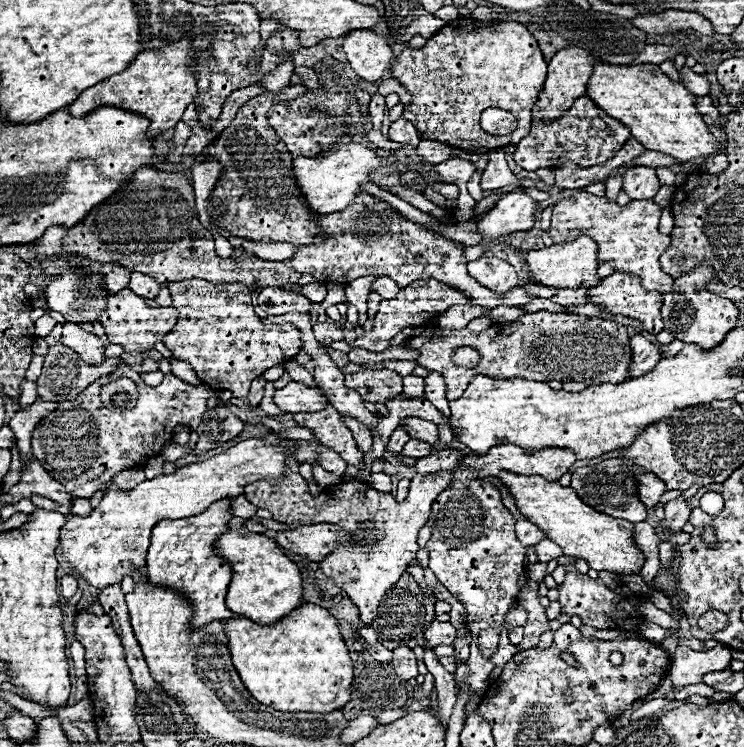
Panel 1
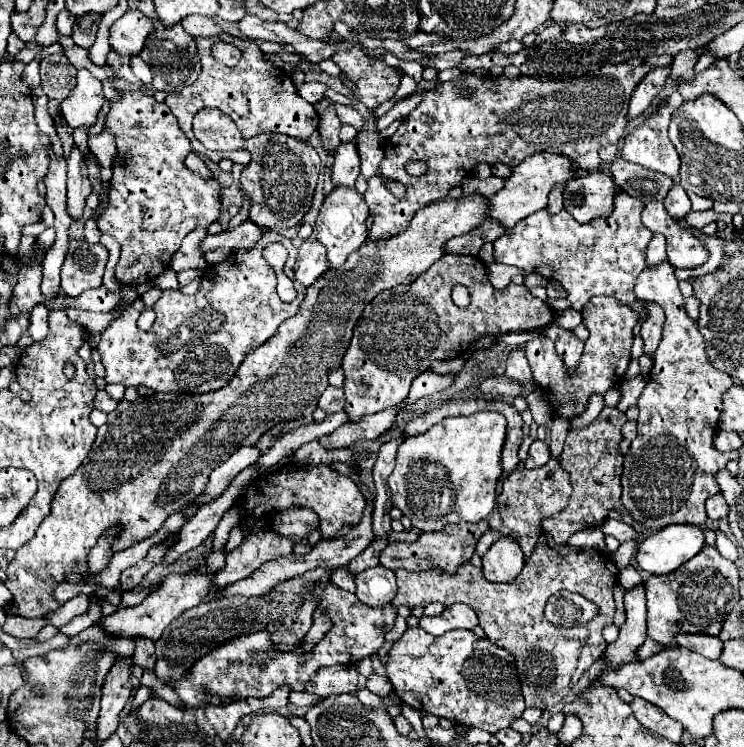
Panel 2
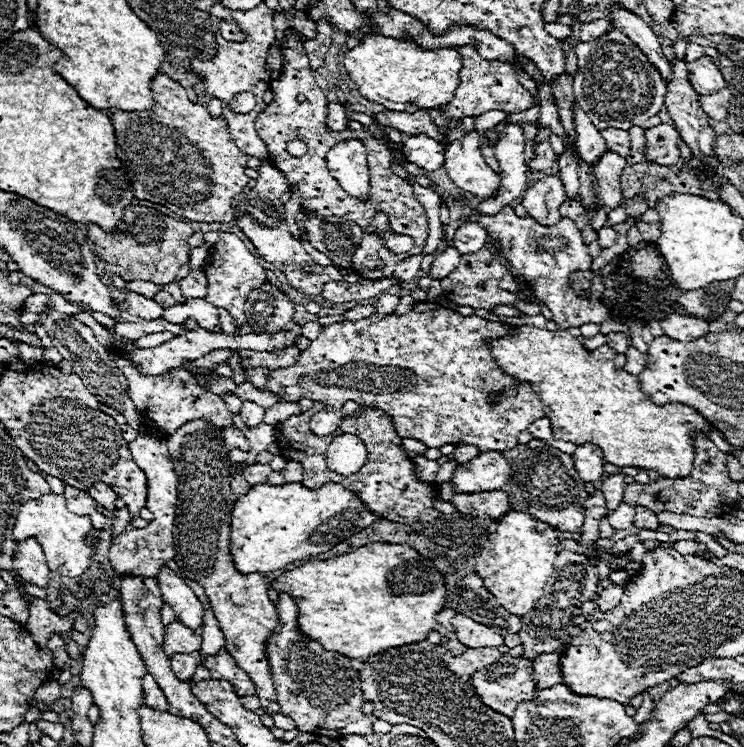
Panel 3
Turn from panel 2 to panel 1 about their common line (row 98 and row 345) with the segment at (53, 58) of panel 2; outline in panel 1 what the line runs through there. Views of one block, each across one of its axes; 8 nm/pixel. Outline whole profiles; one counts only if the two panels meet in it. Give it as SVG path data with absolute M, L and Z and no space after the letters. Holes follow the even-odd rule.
M64 344L50 346L48 354L44 358L42 374L36 382L38 384L38 396L40 396L40 400L46 400L46 402L60 402L64 398L76 398L82 390L88 388L90 382L96 382L98 378L112 374L120 366L120 362L122 362L120 358L106 358L102 364L88 366L76 352L68 350Z

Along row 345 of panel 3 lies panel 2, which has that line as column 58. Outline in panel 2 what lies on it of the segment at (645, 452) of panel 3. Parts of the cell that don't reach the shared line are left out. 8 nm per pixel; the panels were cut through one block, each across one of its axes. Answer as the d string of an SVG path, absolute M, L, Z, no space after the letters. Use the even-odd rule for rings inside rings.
M478 192L468 196L464 194L458 200L444 198L418 210L404 232L386 240L362 242L362 246L348 256L344 266L336 270L330 268L312 286L306 288L306 298L302 300L298 312L282 322L274 338L244 358L236 378L232 378L224 390L216 390L212 394L156 392L150 396L140 396L134 402L118 402L118 408L108 414L106 424L98 428L88 458L82 462L76 474L72 474L72 478L60 482L52 504L52 514L36 530L36 536L16 550L16 556L6 570L8 580L4 584L14 594L12 604L16 614L26 618L40 618L46 612L56 610L60 604L52 596L54 586L62 582L68 572L84 574L84 566L88 566L88 550L96 544L96 538L108 526L114 526L116 522L124 526L126 534L124 542L120 542L120 550L152 536L172 512L184 508L192 498L204 492L208 474L226 462L232 452L236 452L240 446L254 446L258 438L278 422L312 416L318 398L328 388L328 374L342 364L348 342L352 338L352 328L364 306L372 302L378 292L398 284L410 284L416 276L426 272L446 252L446 242L450 238L478 228L488 218L488 212L488 198Z

